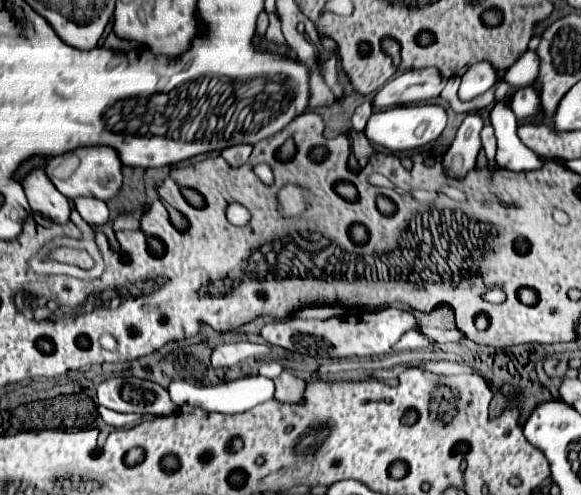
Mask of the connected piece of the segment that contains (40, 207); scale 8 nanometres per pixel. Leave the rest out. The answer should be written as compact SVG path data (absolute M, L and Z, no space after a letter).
M41 169L29 173L23 181L23 187L27 193L29 205L35 213L39 213L59 225L69 221L69 211L71 211L69 201L53 187L53 183L45 177L45 173Z

